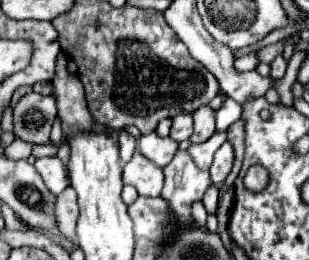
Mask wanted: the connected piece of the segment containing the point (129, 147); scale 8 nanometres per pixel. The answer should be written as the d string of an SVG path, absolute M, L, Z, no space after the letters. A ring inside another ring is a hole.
M123 129L119 131L117 139L119 139L119 149L121 149L121 161L123 161L123 163L127 163L127 161L131 159L131 155L135 153L137 139L135 139L133 135L129 135L127 131L123 131Z

